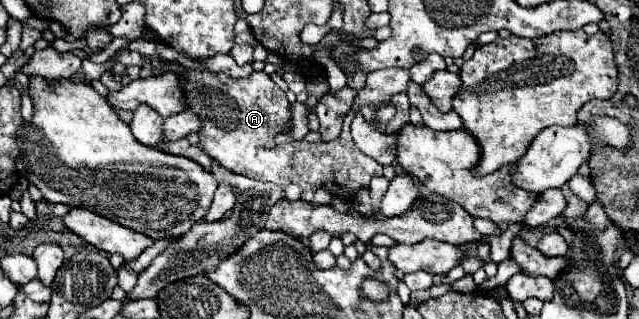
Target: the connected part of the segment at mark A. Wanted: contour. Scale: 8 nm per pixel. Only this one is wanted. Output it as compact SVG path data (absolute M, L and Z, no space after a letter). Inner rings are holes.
M172 60L164 62L162 72L174 72L180 80L180 90L186 98L186 106L198 114L202 128L198 130L202 150L210 154L220 166L244 174L250 178L276 182L280 186L298 184L302 190L306 188L326 188L330 194L340 198L352 198L358 188L368 186L374 174L382 174L382 166L374 162L374 158L366 158L350 136L350 122L352 116L360 110L362 104L370 104L378 108L380 104L390 102L388 98L396 92L406 92L410 82L410 72L404 68L388 68L370 72L366 86L358 92L354 106L344 120L342 134L332 142L306 142L294 140L294 144L278 146L274 138L278 134L288 134L292 130L292 114L290 102L286 94L272 82L266 72L252 72L248 78L232 78L226 72L212 74L210 70L192 70L184 68L182 64ZM382 98L382 100L380 100ZM342 186L342 188L340 188Z

